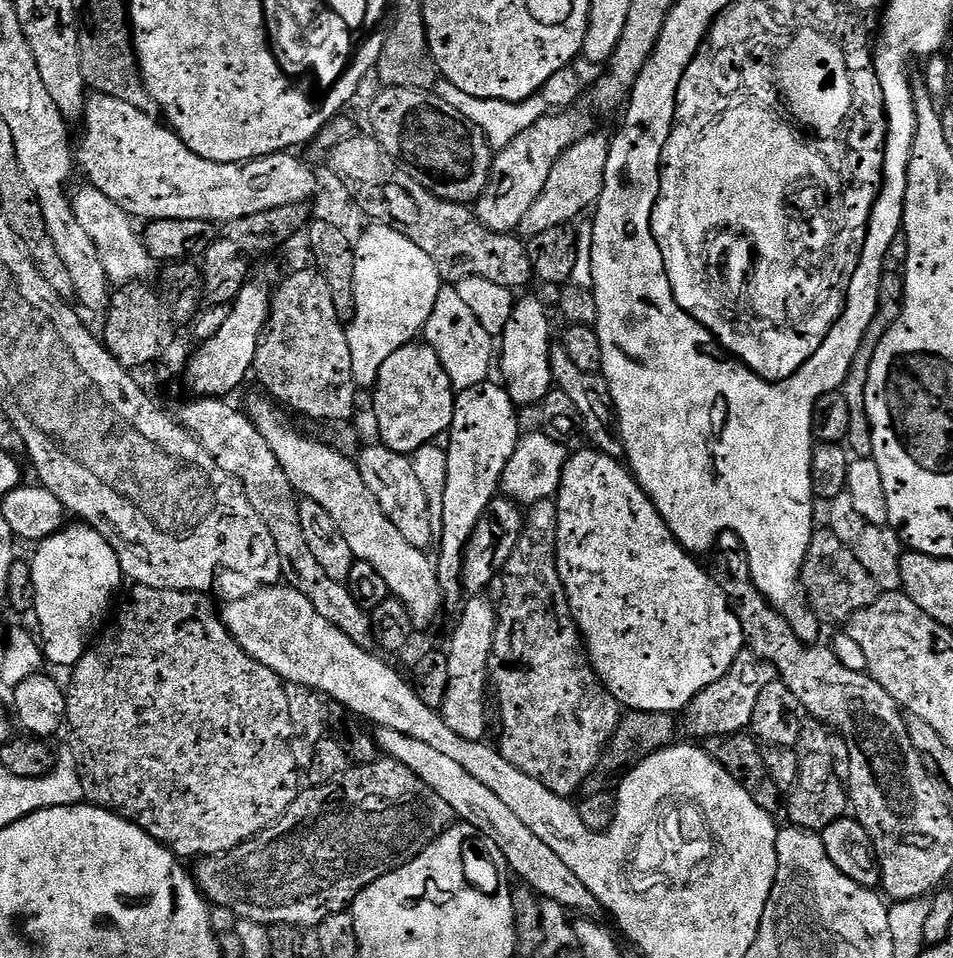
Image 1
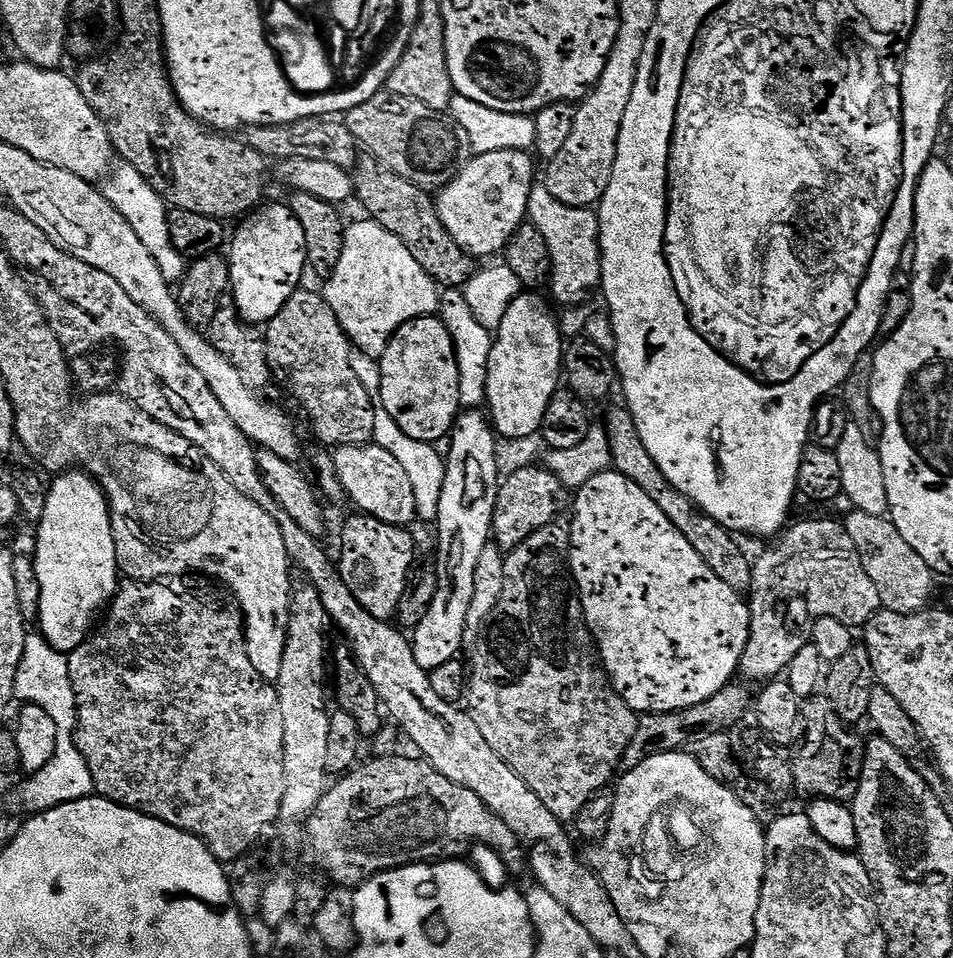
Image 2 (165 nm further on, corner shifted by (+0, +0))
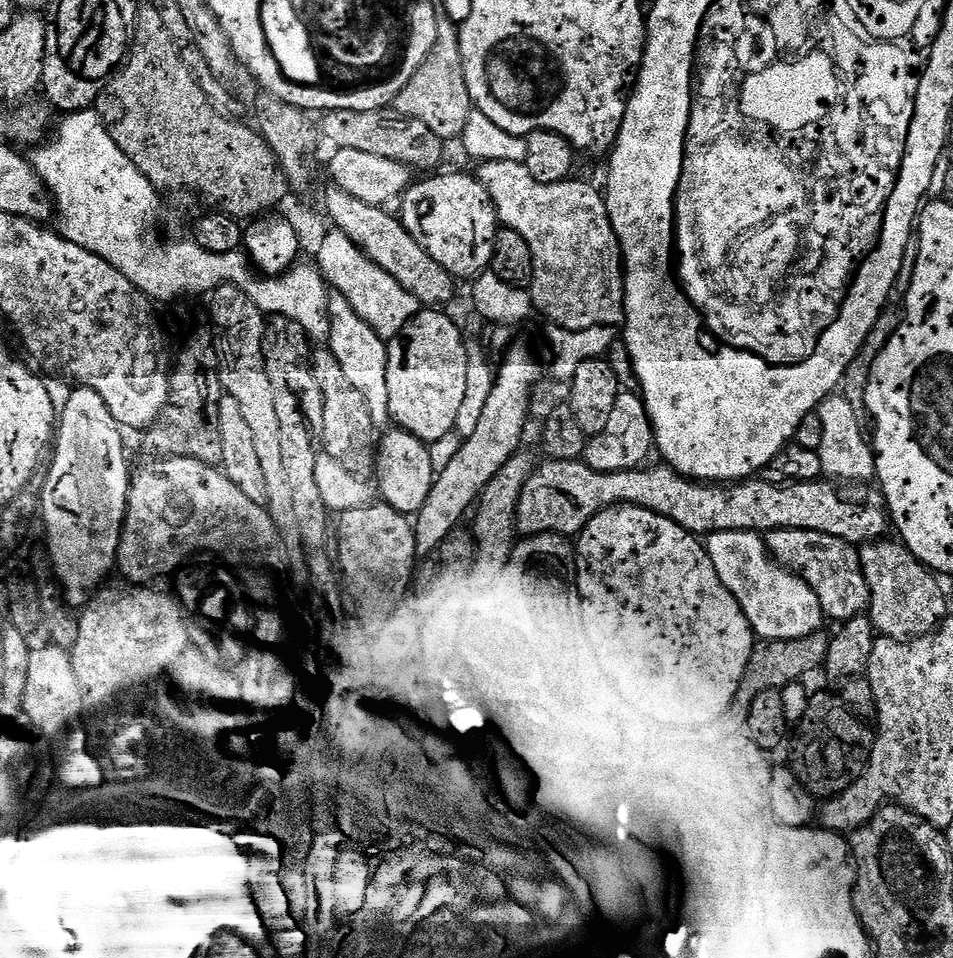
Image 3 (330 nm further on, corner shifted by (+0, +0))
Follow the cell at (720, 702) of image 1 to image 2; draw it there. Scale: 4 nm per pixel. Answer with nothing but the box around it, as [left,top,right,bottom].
[738,519,881,682]

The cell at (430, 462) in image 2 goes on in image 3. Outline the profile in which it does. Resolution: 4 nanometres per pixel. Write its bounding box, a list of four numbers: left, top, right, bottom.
[328,291,389,426]

